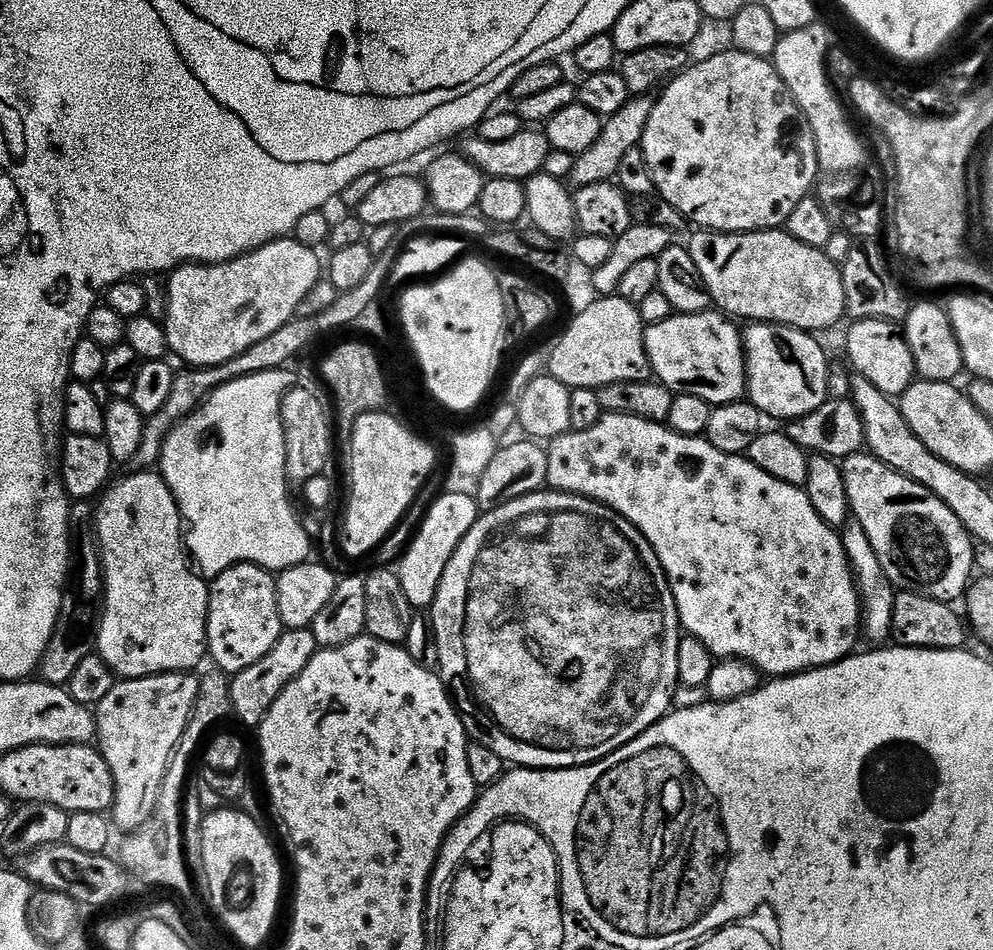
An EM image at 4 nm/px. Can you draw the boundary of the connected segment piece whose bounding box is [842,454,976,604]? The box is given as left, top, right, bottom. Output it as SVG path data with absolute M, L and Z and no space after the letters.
M848 456L842 461L842 471L851 515L862 522L889 582L897 589L917 592L944 604L956 602L959 596L961 599L973 579L976 548L954 510L918 482L883 464L877 456Z

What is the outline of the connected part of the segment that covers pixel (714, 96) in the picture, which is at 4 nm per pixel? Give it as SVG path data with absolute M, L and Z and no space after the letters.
M735 50L727 51L720 52L717 56L706 57L701 64L693 63L680 75L673 76L663 91L659 93L654 110L650 114L650 122L646 122L646 134L642 145L646 166L650 166L650 174L653 182L656 183L659 199L670 202L670 206L674 206L674 210L682 213L685 221L692 223L693 220L701 229L733 234L776 230L787 225L790 214L794 214L794 206L798 206L798 202L809 199L811 192L808 191L811 190L812 183L814 183L813 188L817 183L816 176L818 177L820 172L820 163L816 157L816 133L813 132L812 125L804 117L804 112L796 104L796 99L788 91L786 82L778 74L776 65L771 59L763 60L754 54L742 54Z

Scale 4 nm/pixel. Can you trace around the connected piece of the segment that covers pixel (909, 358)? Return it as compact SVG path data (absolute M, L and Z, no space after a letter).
M858 320L848 332L847 363L854 369L855 375L874 382L882 394L899 398L917 379L914 366L914 354L906 342L901 325L891 320Z

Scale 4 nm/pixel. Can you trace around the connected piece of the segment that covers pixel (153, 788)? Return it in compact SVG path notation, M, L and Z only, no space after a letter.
M164 672L160 676L147 676L137 680L121 679L114 690L110 690L110 694L106 694L106 698L95 705L95 743L98 751L106 758L106 766L110 766L110 774L114 778L114 802L110 809L110 819L119 831L121 828L121 833L137 832L154 814L168 763L180 744L186 722L190 722L199 685L200 676L192 672Z

